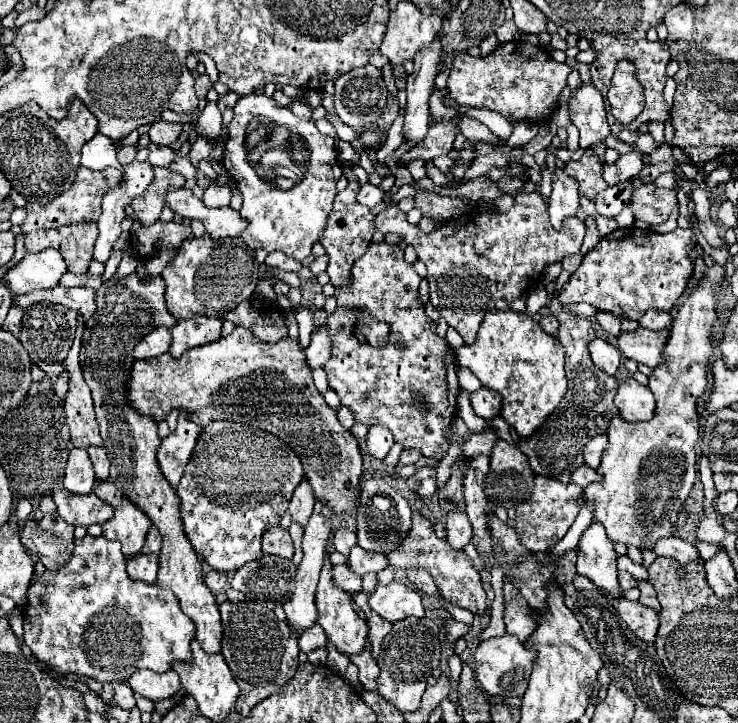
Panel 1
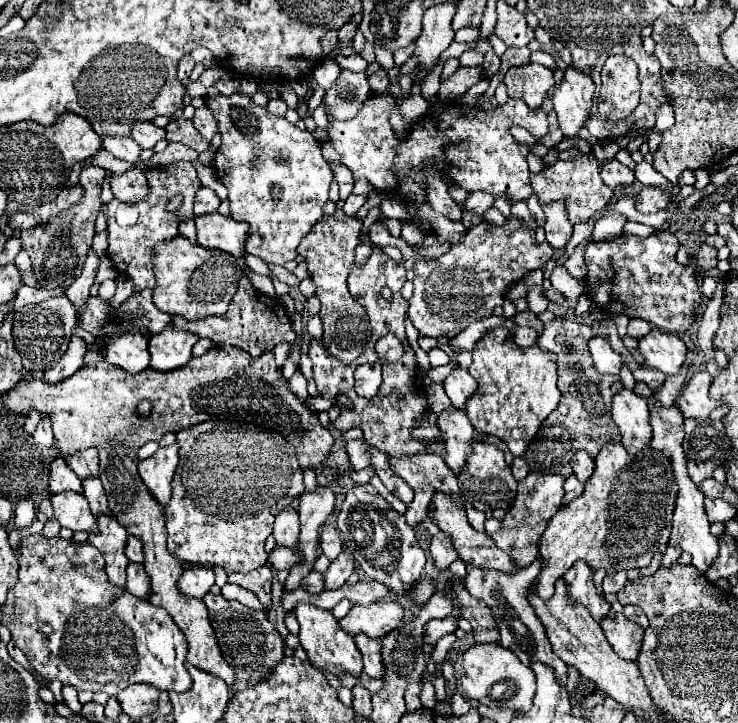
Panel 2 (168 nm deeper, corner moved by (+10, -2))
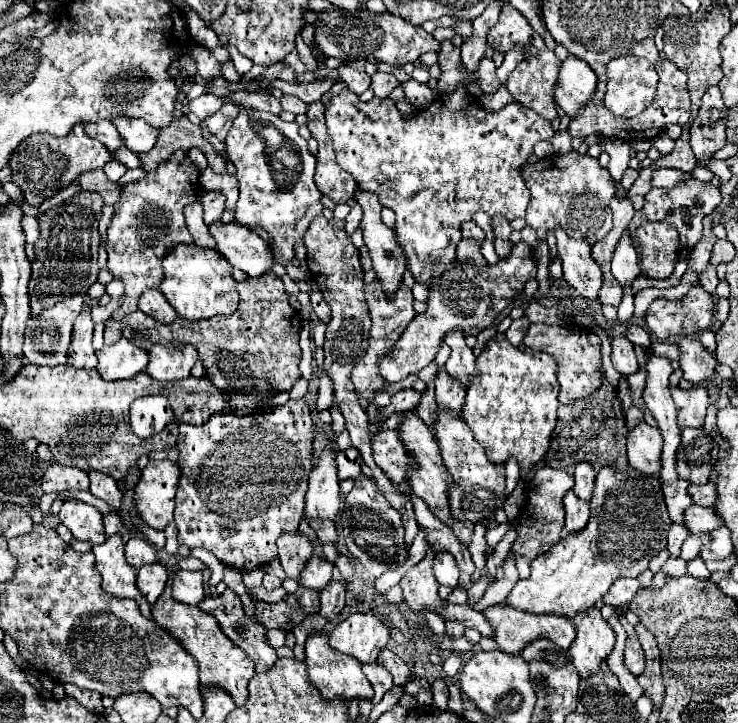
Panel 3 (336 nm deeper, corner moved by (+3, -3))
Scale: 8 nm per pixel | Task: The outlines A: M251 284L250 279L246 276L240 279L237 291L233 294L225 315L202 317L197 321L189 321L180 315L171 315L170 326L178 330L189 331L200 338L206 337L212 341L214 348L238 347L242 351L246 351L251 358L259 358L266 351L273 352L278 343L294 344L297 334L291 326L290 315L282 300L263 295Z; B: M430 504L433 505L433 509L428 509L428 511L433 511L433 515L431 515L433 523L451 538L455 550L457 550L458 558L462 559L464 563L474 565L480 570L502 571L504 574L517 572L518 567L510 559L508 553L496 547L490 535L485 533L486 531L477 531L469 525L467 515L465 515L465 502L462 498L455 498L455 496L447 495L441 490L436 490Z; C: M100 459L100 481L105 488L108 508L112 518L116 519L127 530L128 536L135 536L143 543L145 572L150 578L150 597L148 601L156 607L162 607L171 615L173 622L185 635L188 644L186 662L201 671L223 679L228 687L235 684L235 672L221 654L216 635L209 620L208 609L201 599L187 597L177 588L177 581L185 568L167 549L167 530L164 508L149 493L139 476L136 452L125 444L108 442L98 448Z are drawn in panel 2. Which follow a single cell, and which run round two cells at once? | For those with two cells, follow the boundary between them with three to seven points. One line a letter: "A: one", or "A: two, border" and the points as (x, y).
A: one
B: one
C: one

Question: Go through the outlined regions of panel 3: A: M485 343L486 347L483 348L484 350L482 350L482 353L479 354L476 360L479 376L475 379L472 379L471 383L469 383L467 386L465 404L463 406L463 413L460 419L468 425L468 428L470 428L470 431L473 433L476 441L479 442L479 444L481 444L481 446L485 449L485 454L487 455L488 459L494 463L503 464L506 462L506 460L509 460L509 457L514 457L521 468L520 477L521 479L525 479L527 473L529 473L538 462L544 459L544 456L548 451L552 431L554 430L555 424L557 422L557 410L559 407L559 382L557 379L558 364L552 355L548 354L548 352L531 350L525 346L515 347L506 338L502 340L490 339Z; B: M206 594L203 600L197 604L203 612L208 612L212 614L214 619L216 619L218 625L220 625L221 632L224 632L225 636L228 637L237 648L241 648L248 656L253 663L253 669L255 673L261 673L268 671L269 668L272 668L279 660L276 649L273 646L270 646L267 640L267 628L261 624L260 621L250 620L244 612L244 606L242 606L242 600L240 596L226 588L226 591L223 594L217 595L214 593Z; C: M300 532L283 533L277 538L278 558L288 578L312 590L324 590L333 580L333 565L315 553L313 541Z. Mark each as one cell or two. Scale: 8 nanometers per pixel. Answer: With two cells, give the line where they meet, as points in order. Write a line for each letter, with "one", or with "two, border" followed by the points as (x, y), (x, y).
A: one
B: one
C: two, border (315, 553), (303, 565), (299, 572), (298, 581)

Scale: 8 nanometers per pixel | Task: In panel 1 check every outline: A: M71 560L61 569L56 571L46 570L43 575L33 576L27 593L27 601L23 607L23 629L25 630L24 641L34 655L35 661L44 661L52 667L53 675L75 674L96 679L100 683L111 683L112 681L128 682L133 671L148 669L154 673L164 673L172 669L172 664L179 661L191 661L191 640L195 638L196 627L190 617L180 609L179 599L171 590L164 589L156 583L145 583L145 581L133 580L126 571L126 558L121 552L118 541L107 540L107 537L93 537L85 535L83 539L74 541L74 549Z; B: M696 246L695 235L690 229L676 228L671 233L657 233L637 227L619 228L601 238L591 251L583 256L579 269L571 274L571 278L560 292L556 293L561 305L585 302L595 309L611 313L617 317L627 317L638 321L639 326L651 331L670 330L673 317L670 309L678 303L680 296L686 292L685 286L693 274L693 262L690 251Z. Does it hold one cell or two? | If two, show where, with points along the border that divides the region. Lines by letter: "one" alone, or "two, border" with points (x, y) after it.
A: one
B: two, border (668, 312), (651, 307), (637, 320)

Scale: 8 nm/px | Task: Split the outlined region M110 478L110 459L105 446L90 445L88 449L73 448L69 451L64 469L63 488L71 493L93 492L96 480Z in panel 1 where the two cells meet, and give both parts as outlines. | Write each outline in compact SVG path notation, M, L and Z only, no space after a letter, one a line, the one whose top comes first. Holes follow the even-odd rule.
M90 445L86 449L92 461L92 468L95 470L96 480L110 478L110 459L106 453L105 446Z
M71 449L64 469L63 488L71 493L87 494L93 492L95 483L95 470L86 449Z

